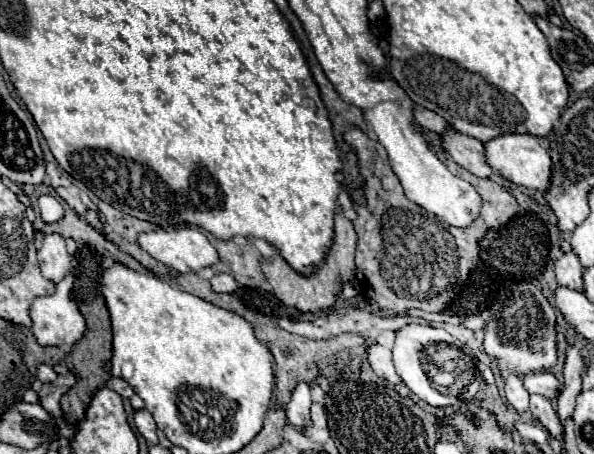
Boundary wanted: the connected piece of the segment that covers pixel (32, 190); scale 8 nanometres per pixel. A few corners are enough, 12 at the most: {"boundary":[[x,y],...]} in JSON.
{"boundary":[[46,183],[42,185],[20,185],[22,191],[36,201],[42,193],[60,197]]}

